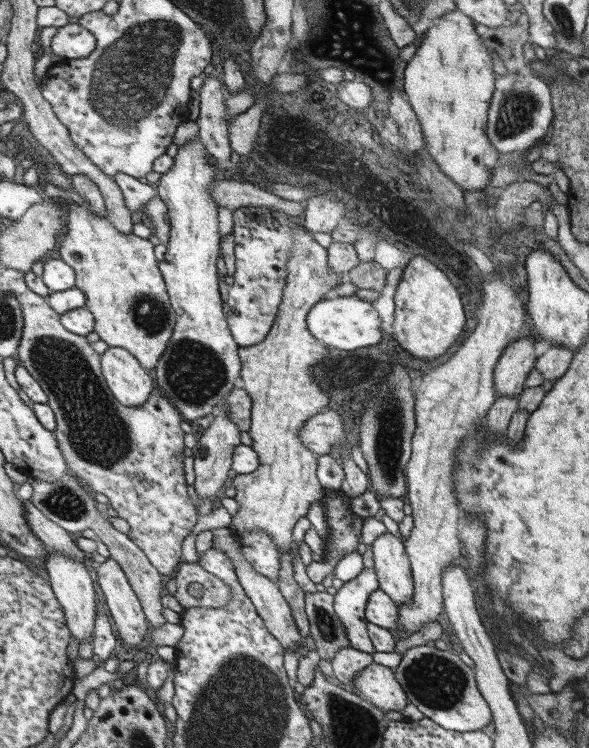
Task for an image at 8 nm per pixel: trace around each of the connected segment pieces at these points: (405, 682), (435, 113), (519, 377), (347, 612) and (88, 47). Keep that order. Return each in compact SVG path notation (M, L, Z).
M428 645L416 646L402 655L401 663L394 669L394 673L408 692L410 702L426 718L435 720L442 728L456 732L474 732L490 724L492 714L474 680L474 670L466 666L452 650L438 650Z
M458 8L436 19L417 45L414 58L407 63L404 70L403 92L423 125L425 143L429 146L426 150L434 157L440 172L444 172L462 190L481 191L488 185L496 166L496 156L492 154L494 145L488 142L487 127L490 118L486 118L497 87L490 52L474 30L472 19Z
M529 334L520 340L515 340L506 349L498 366L495 367L495 389L500 397L520 396L525 386L529 372L535 368L536 338Z
M364 568L362 573L350 581L346 582L341 589L336 592L334 597L334 608L336 616L340 619L342 626L345 628L348 640L350 642L350 647L354 649L359 649L362 652L368 654L376 655L376 650L368 636L367 620L365 617L365 608L369 599L370 594L379 589L379 582L376 577L376 572L374 568Z
M70 23L58 30L54 39L54 52L63 61L89 58L99 48L99 41L92 30L80 23Z

